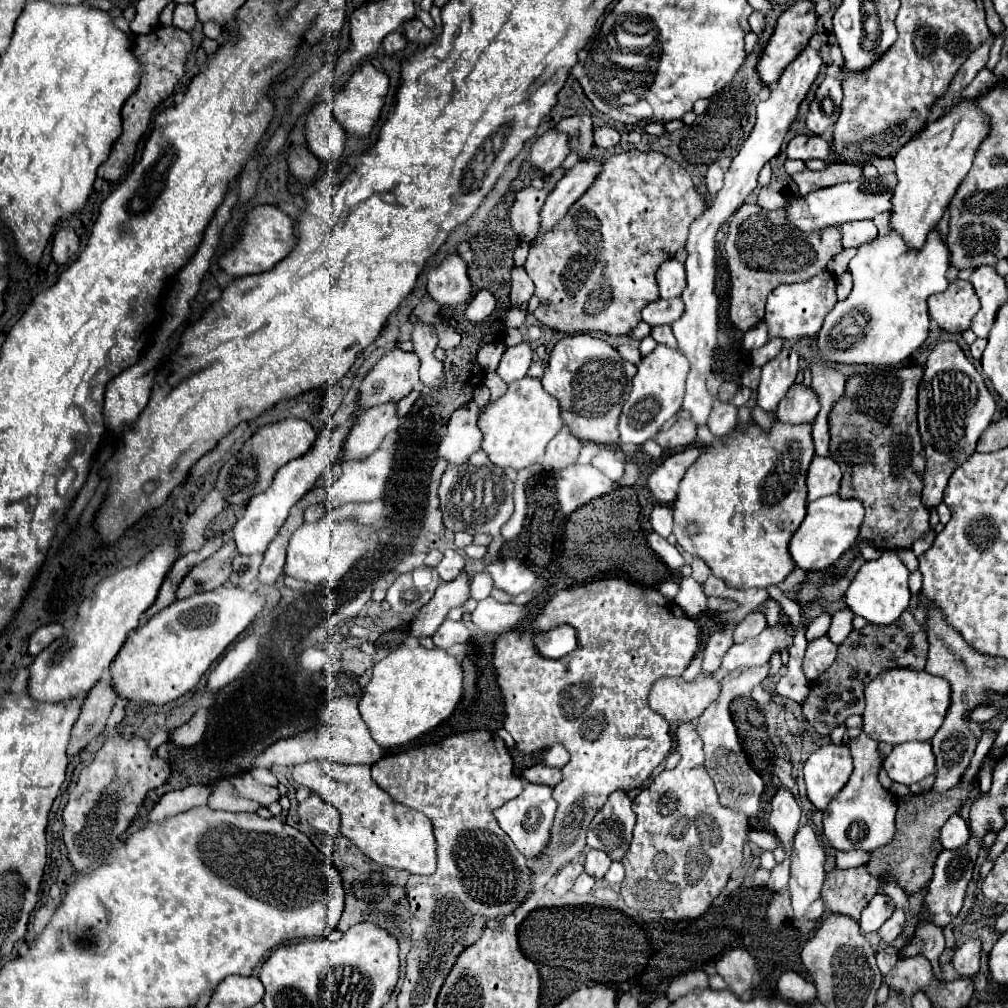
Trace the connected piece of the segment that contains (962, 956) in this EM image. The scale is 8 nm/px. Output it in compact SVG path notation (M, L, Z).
M968 938L962 946L954 952L954 968L960 976L974 976L980 966L980 950L982 940L980 938Z

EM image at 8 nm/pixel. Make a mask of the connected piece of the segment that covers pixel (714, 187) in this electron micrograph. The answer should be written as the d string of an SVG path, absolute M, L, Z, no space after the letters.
M716 160L708 172L706 172L706 188L708 188L708 194L716 194L720 188L722 188L722 182L724 182L724 174L726 170L730 168L730 162L732 160Z

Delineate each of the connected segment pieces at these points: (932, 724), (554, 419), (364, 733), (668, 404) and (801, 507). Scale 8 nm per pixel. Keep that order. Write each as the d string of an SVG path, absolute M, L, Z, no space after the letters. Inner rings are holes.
M892 668L878 674L868 686L866 686L866 710L862 714L864 724L862 730L880 742L886 742L890 746L918 740L926 742L930 740L950 706L950 686L944 678L932 676L928 672L914 672L908 668Z
M530 376L514 380L508 384L504 396L494 400L484 412L478 416L478 428L482 430L482 450L488 454L490 462L500 468L522 470L536 464L544 456L546 444L560 432L562 428L560 404L554 400L544 388L542 382Z
M340 696L330 700L322 707L318 715L318 724L312 730L298 734L294 738L284 738L272 744L254 764L254 768L270 768L270 766L296 766L316 758L328 758L340 764L368 764L378 762L386 752L372 740L368 726L364 724L358 712L360 696Z
M658 344L652 354L642 358L642 362L638 364L638 372L632 380L630 398L626 400L620 414L618 422L620 442L642 446L646 440L658 434L662 424L682 408L684 382L688 372L690 372L690 362L686 360L686 356L680 350L668 348L664 344Z
M750 422L746 428L734 428L734 432L726 434L722 440L718 440L710 448L706 448L698 456L698 460L688 468L686 476L682 478L678 496L674 502L674 536L686 552L690 552L692 556L700 556L710 566L712 574L722 578L728 586L732 586L732 588L750 588L750 586L766 588L770 584L780 584L794 570L794 562L788 552L788 542L790 542L788 538L798 530L798 526L802 524L802 520L806 516L806 470L814 458L814 444L812 444L810 432L812 432L812 424L782 426L782 422L772 422L770 430L762 430L756 422Z

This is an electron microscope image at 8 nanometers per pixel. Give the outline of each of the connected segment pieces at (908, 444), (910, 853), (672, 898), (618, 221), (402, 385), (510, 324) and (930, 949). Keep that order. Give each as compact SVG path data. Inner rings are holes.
M910 364L902 368L872 370L866 374L854 374L846 380L846 394L838 400L830 414L830 458L842 470L840 496L858 498L866 508L864 522L860 526L860 536L874 542L878 550L898 550L910 548L916 538L930 530L928 510L922 506L922 470L924 454L922 440L916 422L916 398L918 384L922 380L922 366Z
M978 774L968 786L958 784L954 790L948 790L946 794L926 792L926 794L918 794L918 796L910 796L910 798L900 798L898 814L896 814L894 842L890 842L890 846L880 846L878 850L872 852L872 860L868 862L870 874L878 876L878 878L884 872L892 874L908 896L916 894L924 886L928 886L928 882L932 878L934 862L936 862L938 854L944 850L940 844L940 828L954 812L958 812L964 806L964 802L968 800L968 792L974 790L976 786L978 786Z
M680 724L676 730L676 750L680 762L674 770L662 770L648 788L632 800L636 812L634 838L622 856L626 876L620 884L620 894L628 908L638 912L642 922L682 922L702 916L712 900L726 888L726 882L734 870L742 866L744 844L748 834L748 820L742 812L722 808L712 778L704 770L702 740L696 734L694 724Z
M628 150L622 154L614 154L604 162L604 170L602 174L596 178L596 182L590 186L590 190L578 200L574 202L574 206L570 206L570 210L566 212L566 216L562 218L562 222L558 222L558 226L554 226L554 230L548 230L546 234L538 236L534 240L534 244L530 246L530 254L526 258L524 270L528 272L528 276L532 278L532 282L536 284L536 296L540 298L540 306L534 310L536 320L540 320L544 326L552 328L552 330L560 330L564 334L574 334L574 332L606 332L610 336L624 336L630 334L636 324L642 320L640 318L640 310L658 300L658 284L656 284L656 270L658 266L666 260L672 258L676 248L682 248L686 244L688 238L688 228L690 228L690 220L694 220L696 216L702 214L702 208L706 208L706 200L702 198L702 194L696 192L690 174L676 164L672 158L664 156L662 152L640 152L640 150Z
M394 348L364 376L358 388L358 408L368 410L382 402L398 402L418 386L418 356Z
M510 309L503 319L506 329L519 328L526 320L527 312L521 309Z
M920 924L918 926L918 932L916 932L916 938L910 946L906 946L902 950L902 954L906 956L926 956L932 964L932 974L934 978L944 984L944 978L942 978L942 972L940 972L940 966L938 966L938 958L944 950L944 934L942 934L942 928L938 926L932 926L932 924Z

